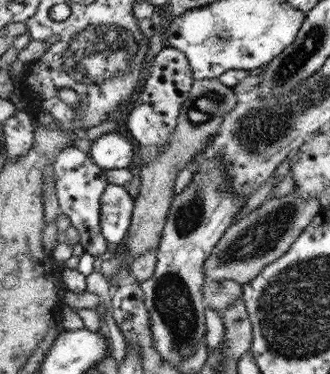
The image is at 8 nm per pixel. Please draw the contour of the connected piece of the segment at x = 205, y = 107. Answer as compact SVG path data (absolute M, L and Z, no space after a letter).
M218 78L194 80L189 95L181 106L176 128L171 134L165 151L161 151L153 161L145 164L145 167L136 169L141 177L141 190L139 196L134 200L135 209L132 213L129 235L122 242L130 259L134 260L145 252L157 250L167 214L169 214L174 199L174 184L179 171L186 170L195 156L200 155L204 147L211 141L212 135L215 135L219 129L223 116L233 110L235 104L237 104L237 96Z

